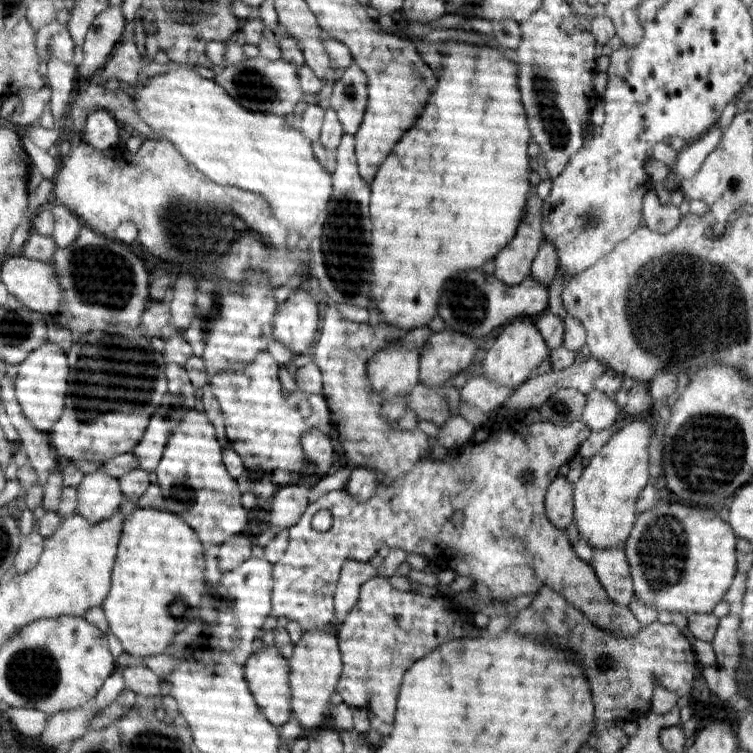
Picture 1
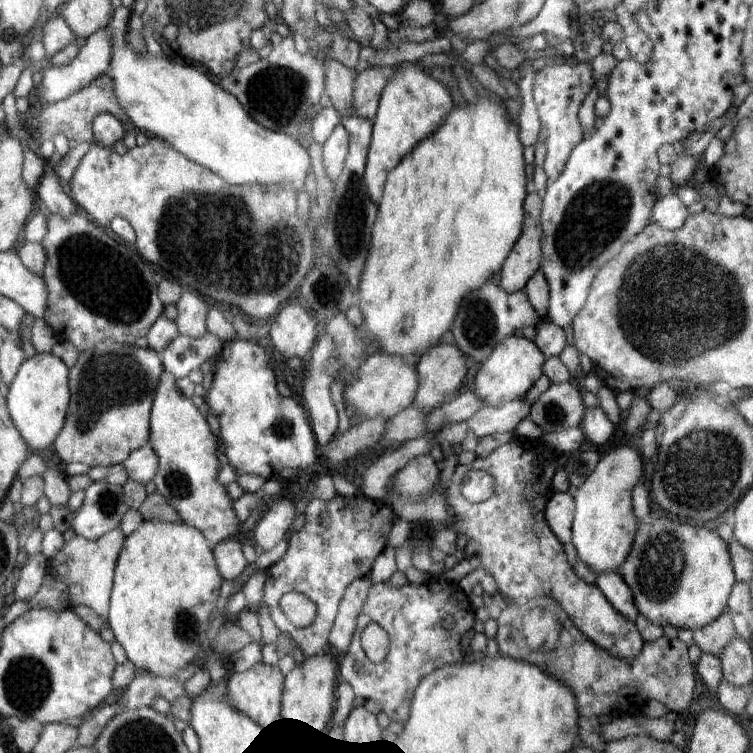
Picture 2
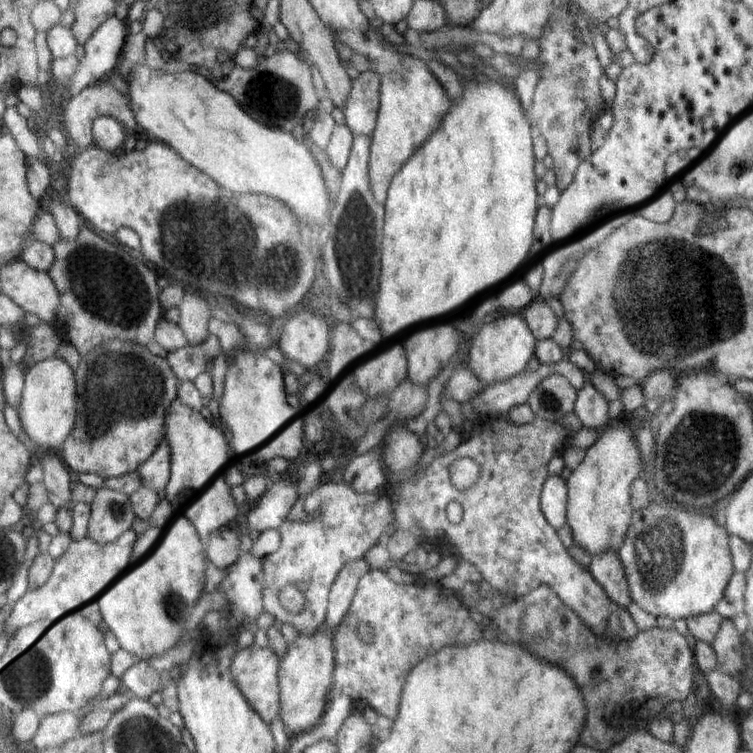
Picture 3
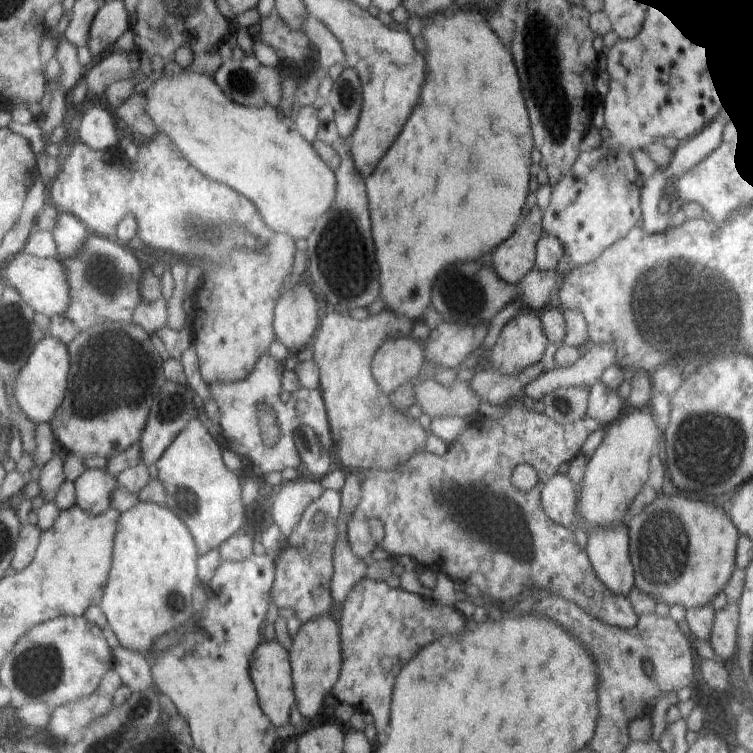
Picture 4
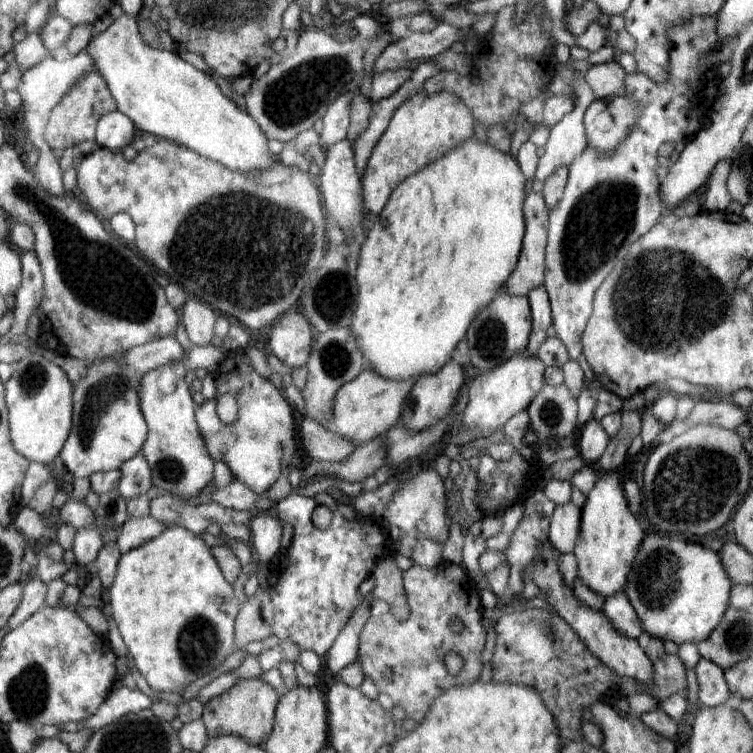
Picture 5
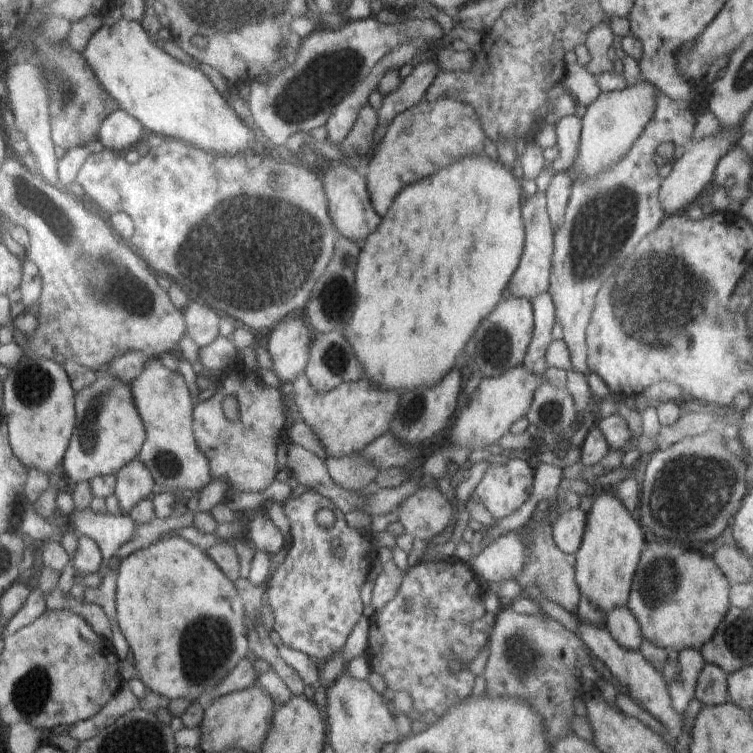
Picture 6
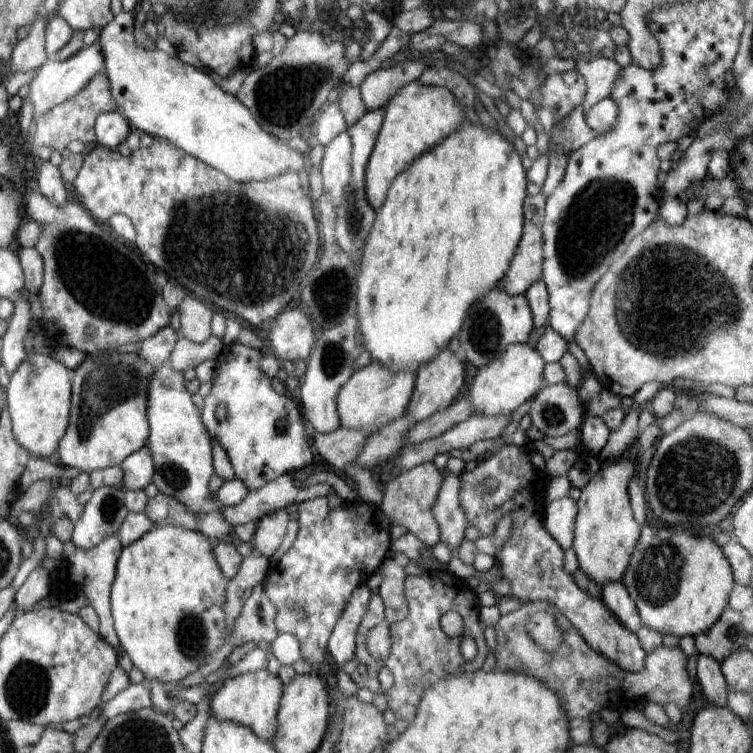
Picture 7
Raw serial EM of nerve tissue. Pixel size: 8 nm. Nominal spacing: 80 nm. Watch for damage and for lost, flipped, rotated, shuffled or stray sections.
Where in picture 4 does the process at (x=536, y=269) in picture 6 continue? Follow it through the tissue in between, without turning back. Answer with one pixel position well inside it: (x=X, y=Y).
(x=515, y=259)

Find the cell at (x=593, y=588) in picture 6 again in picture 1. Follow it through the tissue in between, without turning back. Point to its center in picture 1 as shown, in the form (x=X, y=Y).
(x=605, y=498)

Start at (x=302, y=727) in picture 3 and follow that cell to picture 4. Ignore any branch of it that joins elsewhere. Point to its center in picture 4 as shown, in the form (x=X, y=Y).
(x=316, y=653)

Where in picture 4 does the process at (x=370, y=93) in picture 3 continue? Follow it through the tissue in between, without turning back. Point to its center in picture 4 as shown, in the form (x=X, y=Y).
(x=346, y=97)

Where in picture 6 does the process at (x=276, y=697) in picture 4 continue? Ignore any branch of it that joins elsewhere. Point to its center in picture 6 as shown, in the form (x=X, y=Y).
(x=241, y=721)

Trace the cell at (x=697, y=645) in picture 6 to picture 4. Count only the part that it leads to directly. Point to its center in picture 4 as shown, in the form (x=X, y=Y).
(x=683, y=550)

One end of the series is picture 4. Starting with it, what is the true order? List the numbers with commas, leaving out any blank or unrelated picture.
4, 1, 3, 2, 7, 5, 6

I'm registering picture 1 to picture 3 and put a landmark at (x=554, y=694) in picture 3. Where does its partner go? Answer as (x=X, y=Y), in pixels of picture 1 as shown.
(x=557, y=697)

